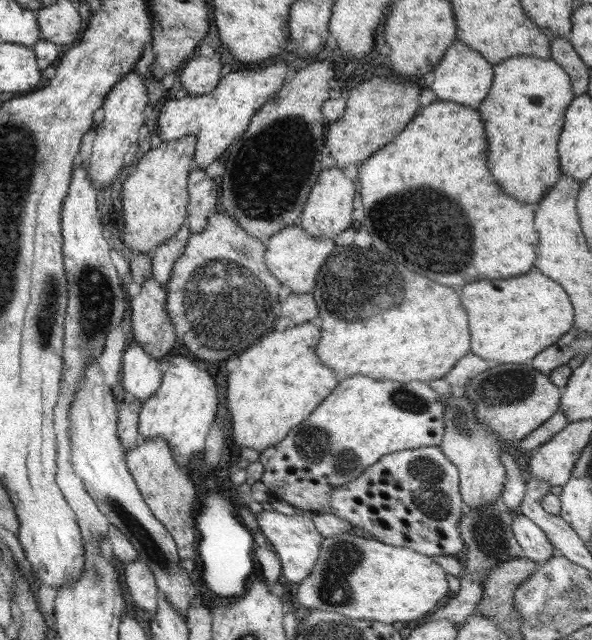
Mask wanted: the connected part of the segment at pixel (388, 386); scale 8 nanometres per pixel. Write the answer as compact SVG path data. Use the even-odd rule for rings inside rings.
M362 374L343 379L281 442L261 452L258 460L263 464L264 471L260 480L274 498L282 498L295 508L313 514L330 512L331 493L335 487L355 480L382 456L422 446L439 447L445 432L445 413L446 397L439 395L430 382L375 380Z

